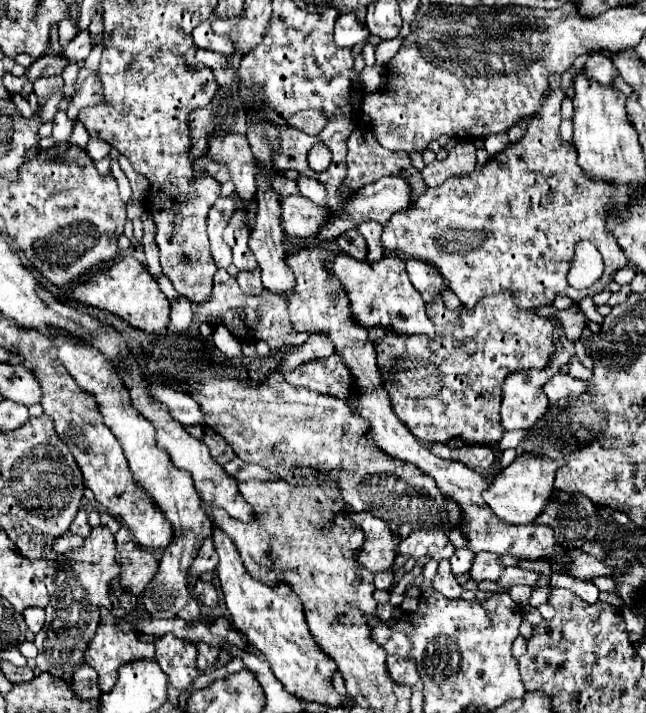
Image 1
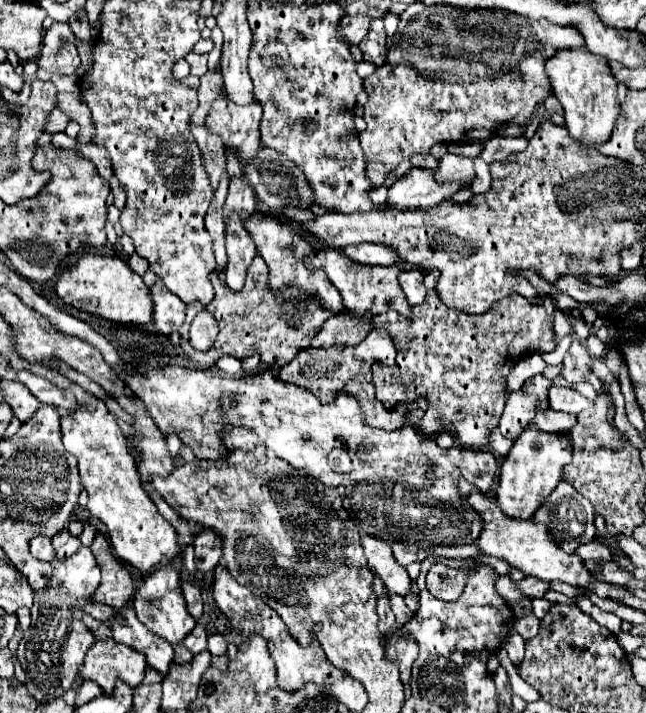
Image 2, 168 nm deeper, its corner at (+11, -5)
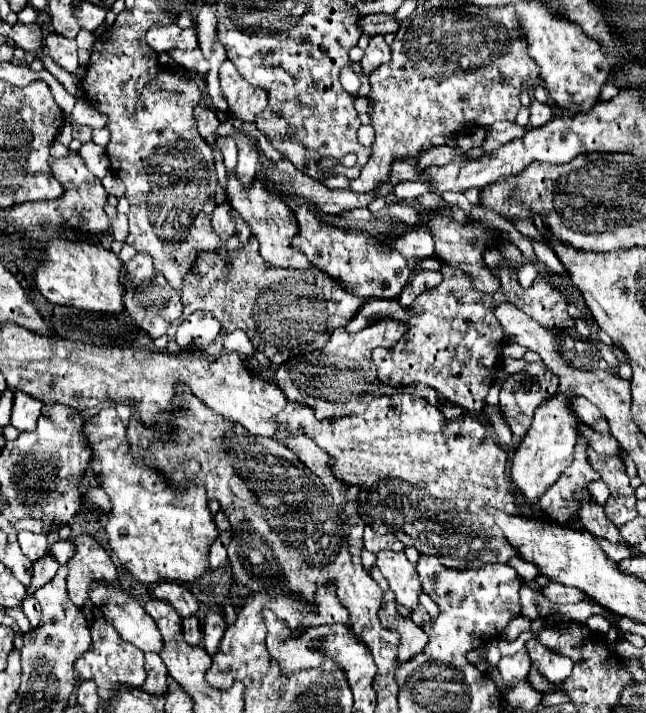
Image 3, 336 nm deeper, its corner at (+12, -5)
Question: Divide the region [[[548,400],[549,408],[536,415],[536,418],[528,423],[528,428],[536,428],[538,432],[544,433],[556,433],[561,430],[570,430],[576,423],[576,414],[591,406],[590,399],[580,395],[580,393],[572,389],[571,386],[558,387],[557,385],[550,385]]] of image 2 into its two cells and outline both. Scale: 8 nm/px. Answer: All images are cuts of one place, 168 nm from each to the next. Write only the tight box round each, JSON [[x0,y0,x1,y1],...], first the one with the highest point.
[[548,385,591,414],[528,408,576,433]]

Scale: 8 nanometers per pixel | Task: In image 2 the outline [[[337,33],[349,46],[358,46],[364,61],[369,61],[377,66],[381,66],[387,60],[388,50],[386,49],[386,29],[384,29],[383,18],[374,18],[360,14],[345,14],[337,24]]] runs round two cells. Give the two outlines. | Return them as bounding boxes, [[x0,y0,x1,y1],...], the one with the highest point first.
[[337,14,370,46],[358,18,387,66]]

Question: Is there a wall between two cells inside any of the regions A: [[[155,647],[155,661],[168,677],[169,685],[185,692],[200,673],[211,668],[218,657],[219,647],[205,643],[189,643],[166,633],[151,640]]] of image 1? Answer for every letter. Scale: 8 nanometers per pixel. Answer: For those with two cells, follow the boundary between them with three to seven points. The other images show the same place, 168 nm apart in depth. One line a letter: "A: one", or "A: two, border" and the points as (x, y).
A: two, border (195, 643), (197, 651), (195, 665), (199, 673)

